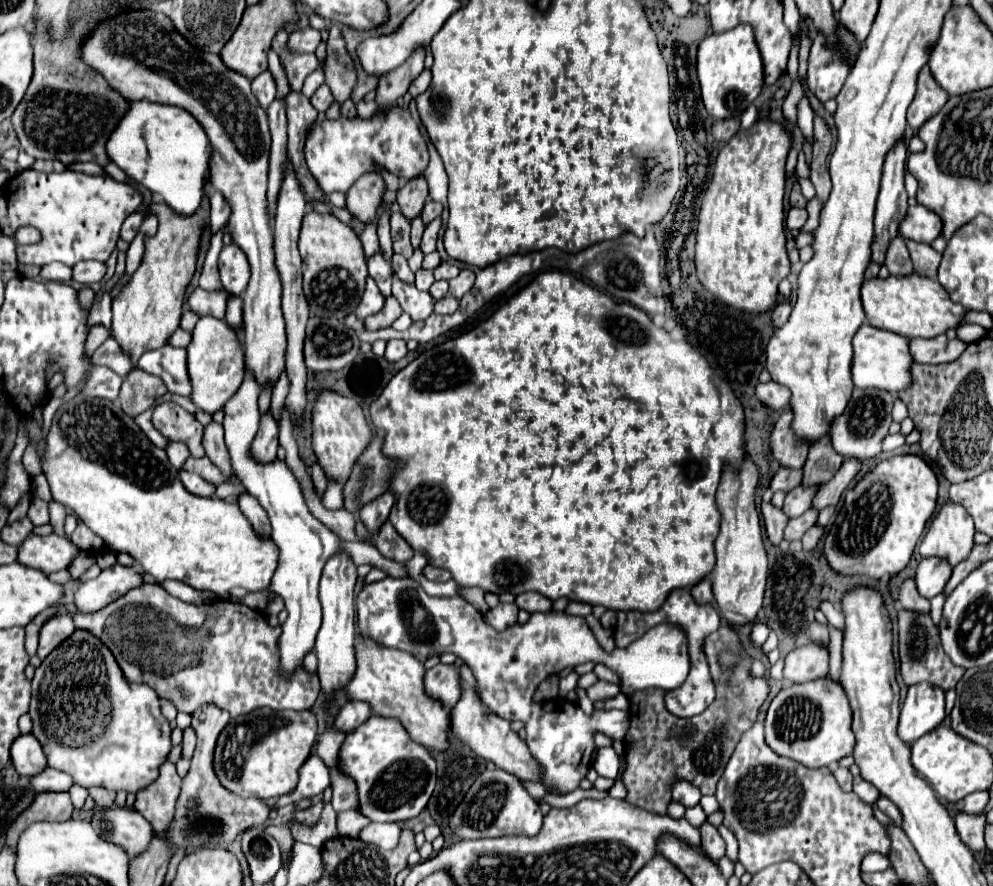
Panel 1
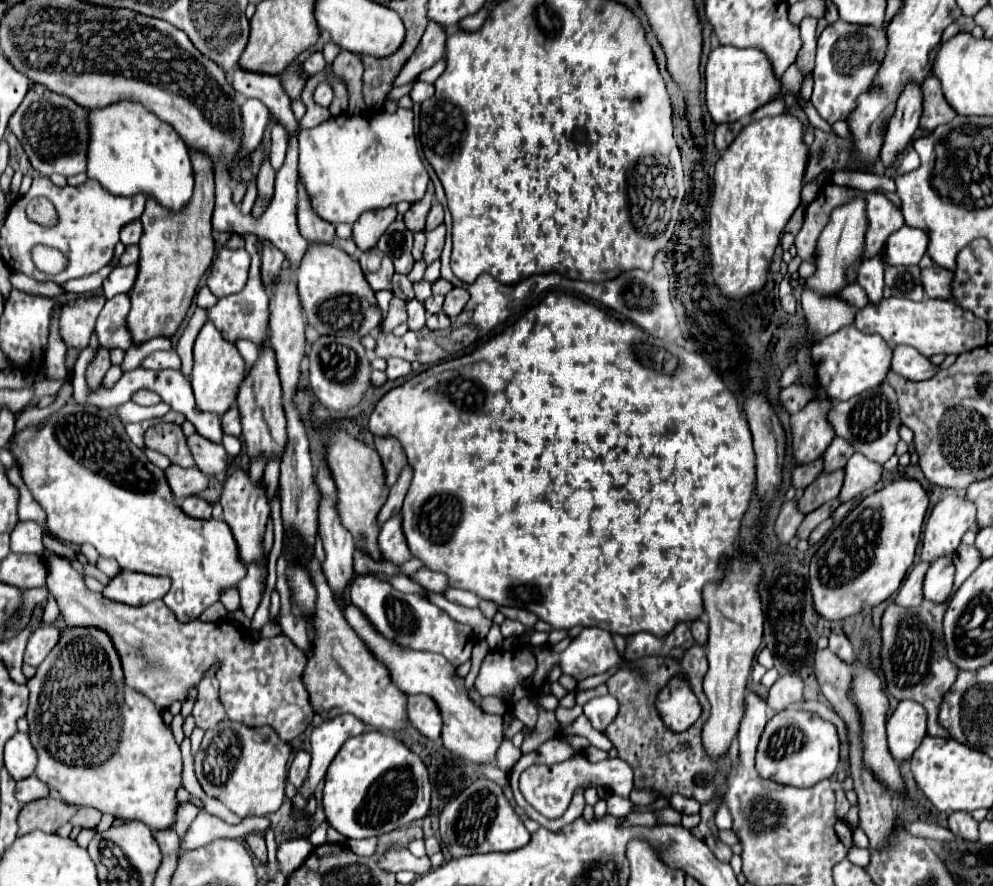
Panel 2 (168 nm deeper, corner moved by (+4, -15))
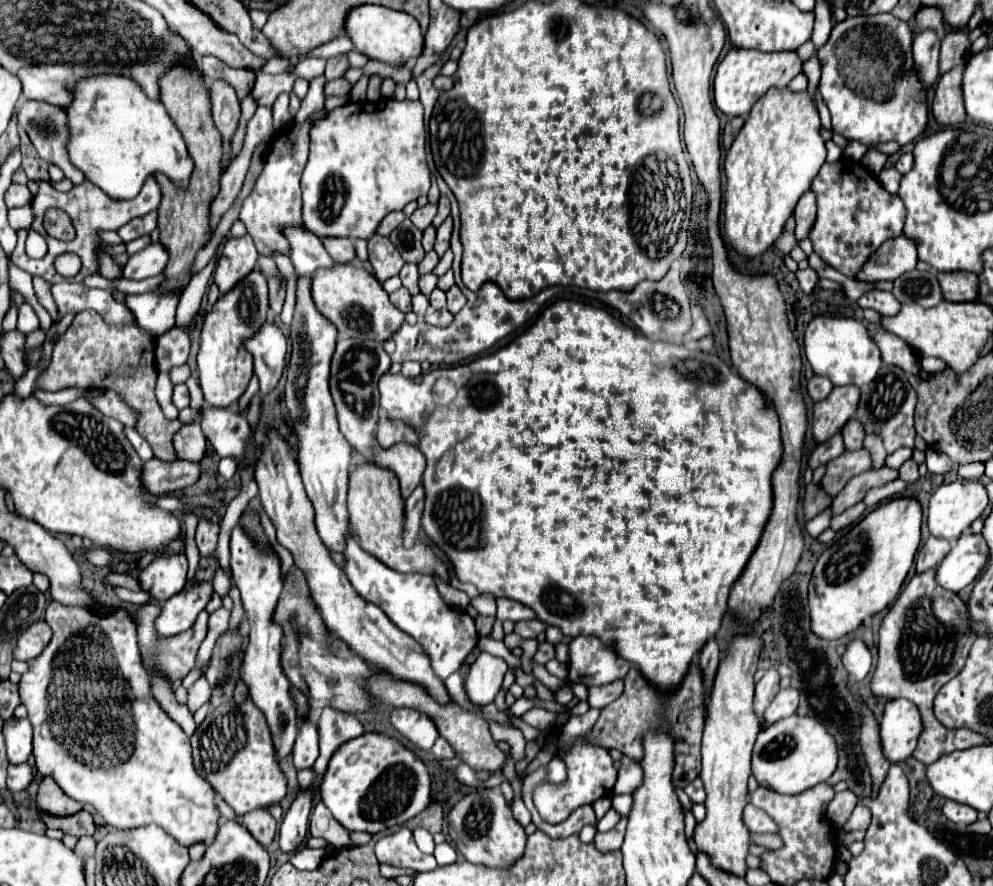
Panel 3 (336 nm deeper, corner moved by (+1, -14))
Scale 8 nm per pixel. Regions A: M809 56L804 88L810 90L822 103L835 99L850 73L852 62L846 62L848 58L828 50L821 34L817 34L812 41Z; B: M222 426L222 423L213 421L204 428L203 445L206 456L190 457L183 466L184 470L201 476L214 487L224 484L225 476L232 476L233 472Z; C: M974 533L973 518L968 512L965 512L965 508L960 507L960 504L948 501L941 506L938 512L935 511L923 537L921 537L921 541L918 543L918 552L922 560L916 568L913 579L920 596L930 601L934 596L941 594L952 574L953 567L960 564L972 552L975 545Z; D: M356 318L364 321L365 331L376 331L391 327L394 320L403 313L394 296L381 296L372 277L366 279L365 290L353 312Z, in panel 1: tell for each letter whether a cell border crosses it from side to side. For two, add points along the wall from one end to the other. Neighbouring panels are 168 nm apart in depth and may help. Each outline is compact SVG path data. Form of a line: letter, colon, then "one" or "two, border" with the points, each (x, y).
A: one
B: two, border (206, 455), (215, 466), (224, 477)
C: two, border (922, 559), (939, 558), (952, 567)
D: two, border (385, 297), (383, 305), (363, 320)

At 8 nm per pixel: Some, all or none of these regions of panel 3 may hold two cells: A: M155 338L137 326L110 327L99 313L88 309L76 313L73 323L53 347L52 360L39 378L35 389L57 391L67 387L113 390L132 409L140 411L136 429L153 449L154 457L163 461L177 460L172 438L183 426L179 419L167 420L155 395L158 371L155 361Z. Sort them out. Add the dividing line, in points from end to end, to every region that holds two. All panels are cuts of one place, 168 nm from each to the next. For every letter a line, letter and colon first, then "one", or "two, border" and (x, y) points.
A: one

